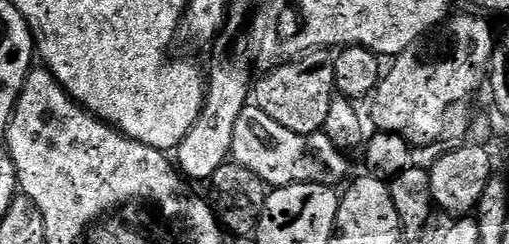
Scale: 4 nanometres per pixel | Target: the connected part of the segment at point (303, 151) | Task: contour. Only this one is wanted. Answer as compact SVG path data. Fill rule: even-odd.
M256 104L246 106L243 112L239 112L239 120L235 120L231 158L243 168L251 168L251 172L262 178L269 188L308 182L337 188L350 177L346 151L336 147L325 133L291 132L291 128L275 124L275 120L271 120L271 116Z

